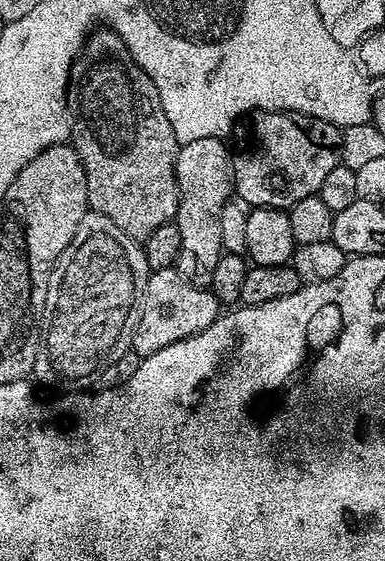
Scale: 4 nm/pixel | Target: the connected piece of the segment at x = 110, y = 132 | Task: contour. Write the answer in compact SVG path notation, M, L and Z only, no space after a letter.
M96 29L84 40L84 50L76 56L75 63L72 64L72 74L68 80L68 114L70 116L70 146L78 153L78 157L84 166L86 173L86 193L88 194L88 206L95 214L104 215L114 225L124 230L130 238L137 241L147 239L158 225L166 225L176 218L176 210L180 204L180 190L176 184L176 153L178 150L178 140L170 121L164 112L165 107L158 97L158 89L154 81L150 81L148 74L132 60L132 52L118 37L118 33L111 29Z

